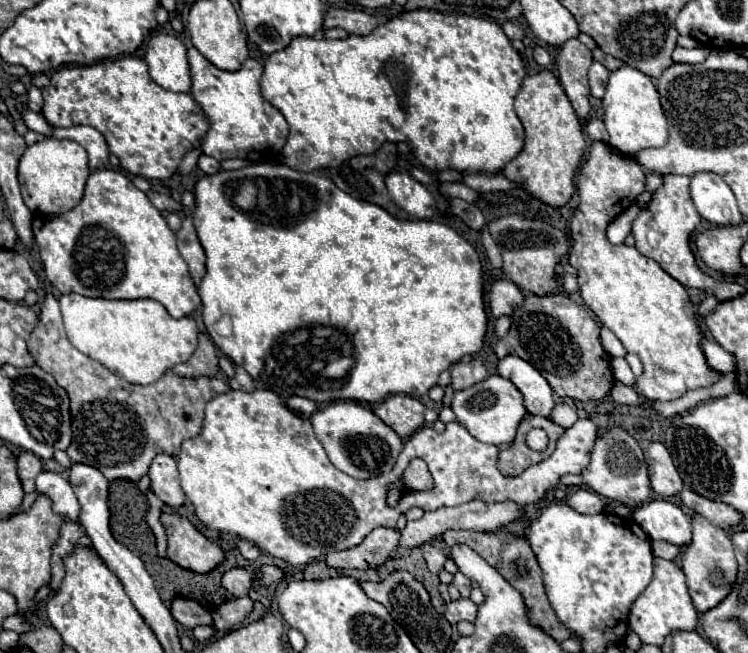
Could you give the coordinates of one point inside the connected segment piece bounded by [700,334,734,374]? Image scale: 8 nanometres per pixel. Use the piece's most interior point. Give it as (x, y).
(719, 360)

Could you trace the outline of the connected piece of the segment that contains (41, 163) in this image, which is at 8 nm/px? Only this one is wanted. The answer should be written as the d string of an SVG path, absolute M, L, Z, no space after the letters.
M44 138L42 142L28 146L18 164L18 182L24 204L38 214L62 214L72 210L82 200L88 174L88 154L72 140Z

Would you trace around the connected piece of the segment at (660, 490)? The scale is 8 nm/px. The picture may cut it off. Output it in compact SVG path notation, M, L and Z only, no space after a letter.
M650 442L646 450L646 464L652 490L660 496L676 496L682 490L682 478L674 468L670 452L662 442Z

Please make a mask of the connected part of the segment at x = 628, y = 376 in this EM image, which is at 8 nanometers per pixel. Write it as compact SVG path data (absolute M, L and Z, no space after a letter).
M612 358L610 370L614 374L614 380L618 380L618 382L622 382L626 386L634 386L636 378L634 378L634 374L632 374L632 370L630 370L630 366L628 366L628 362L624 358Z

